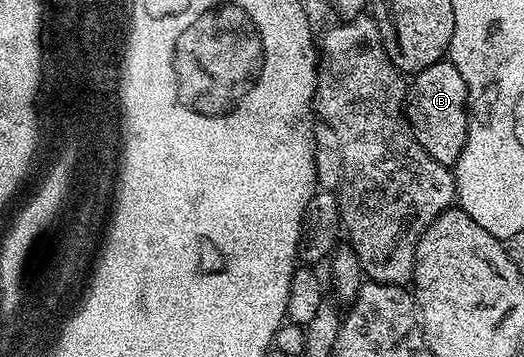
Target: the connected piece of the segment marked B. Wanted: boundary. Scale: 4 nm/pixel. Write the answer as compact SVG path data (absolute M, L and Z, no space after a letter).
M444 58L433 66L414 73L412 80L415 81L407 84L407 94L403 102L411 132L434 160L453 166L457 158L461 158L461 150L467 141L469 109L465 78L461 78L457 66L453 66L450 59Z

